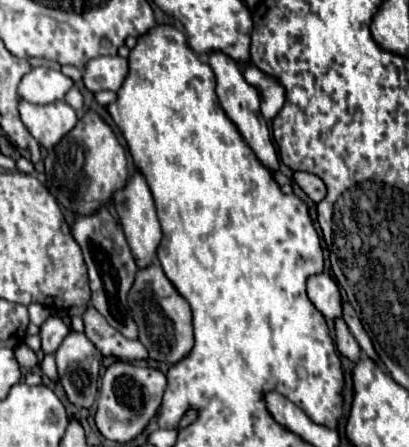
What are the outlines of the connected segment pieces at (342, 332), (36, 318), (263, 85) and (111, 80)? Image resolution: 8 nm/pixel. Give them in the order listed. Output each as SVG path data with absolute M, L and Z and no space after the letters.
M336 318L336 320L334 320L334 326L336 326L336 348L338 348L338 352L340 352L342 356L346 356L348 360L356 362L356 360L362 356L362 352L360 352L358 342L354 340L352 332L348 330L346 322L344 322L342 318Z
M30 304L28 312L30 312L30 322L36 326L42 326L46 322L46 318L50 316L50 312L42 304Z
M254 64L244 68L244 78L250 86L254 86L260 94L260 104L262 104L262 116L266 120L272 120L284 104L284 92L282 86L276 80L270 80L270 76L258 72L258 68L254 68Z
M98 56L90 60L84 68L82 82L90 92L112 90L116 92L126 78L126 58L120 56Z

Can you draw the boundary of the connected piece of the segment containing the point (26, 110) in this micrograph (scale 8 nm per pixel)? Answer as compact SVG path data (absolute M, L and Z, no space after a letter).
M20 98L18 112L28 132L48 150L56 146L58 140L78 122L76 112L64 100L52 104L32 104Z

